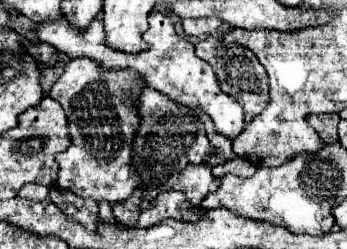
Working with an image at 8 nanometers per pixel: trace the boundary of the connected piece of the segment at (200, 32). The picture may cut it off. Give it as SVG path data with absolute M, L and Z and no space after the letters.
M183 19L183 31L189 37L207 37L211 35L223 21L221 19Z

